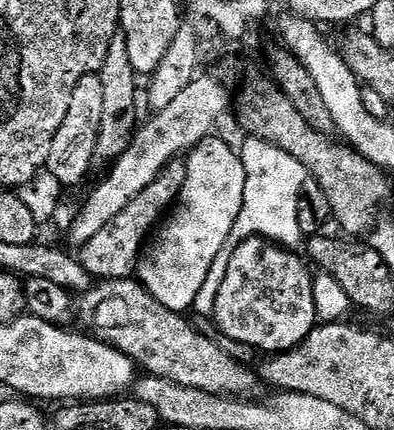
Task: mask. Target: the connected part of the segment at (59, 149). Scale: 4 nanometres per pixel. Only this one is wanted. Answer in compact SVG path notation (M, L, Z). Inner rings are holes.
M98 74L80 77L76 89L72 89L72 102L68 105L67 115L64 116L64 125L60 125L60 129L56 129L56 137L52 137L52 153L48 153L45 165L48 174L56 177L56 181L60 181L63 188L76 186L89 173L90 167L95 166L94 154L103 109L104 96Z

